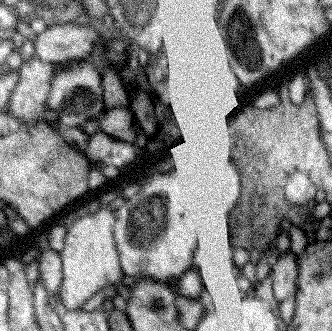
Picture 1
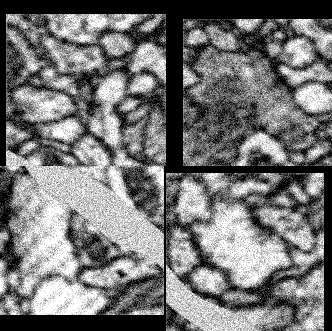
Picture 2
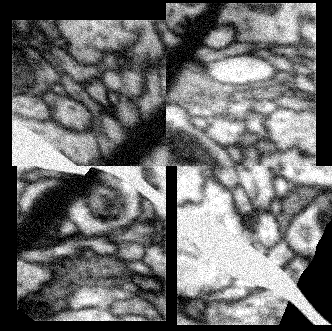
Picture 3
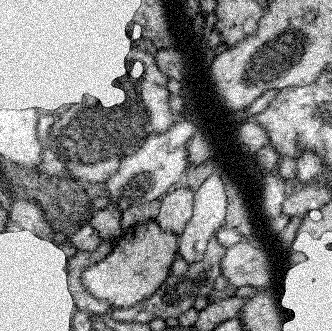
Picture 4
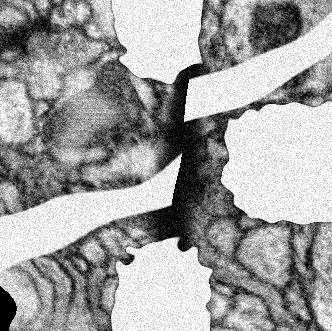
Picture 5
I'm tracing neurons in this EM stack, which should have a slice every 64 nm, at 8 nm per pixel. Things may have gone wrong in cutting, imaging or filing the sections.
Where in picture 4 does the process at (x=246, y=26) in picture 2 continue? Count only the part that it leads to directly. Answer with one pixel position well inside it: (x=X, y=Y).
(x=308, y=168)

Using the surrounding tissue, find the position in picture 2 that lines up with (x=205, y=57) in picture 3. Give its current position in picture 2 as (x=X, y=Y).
(x=289, y=80)

